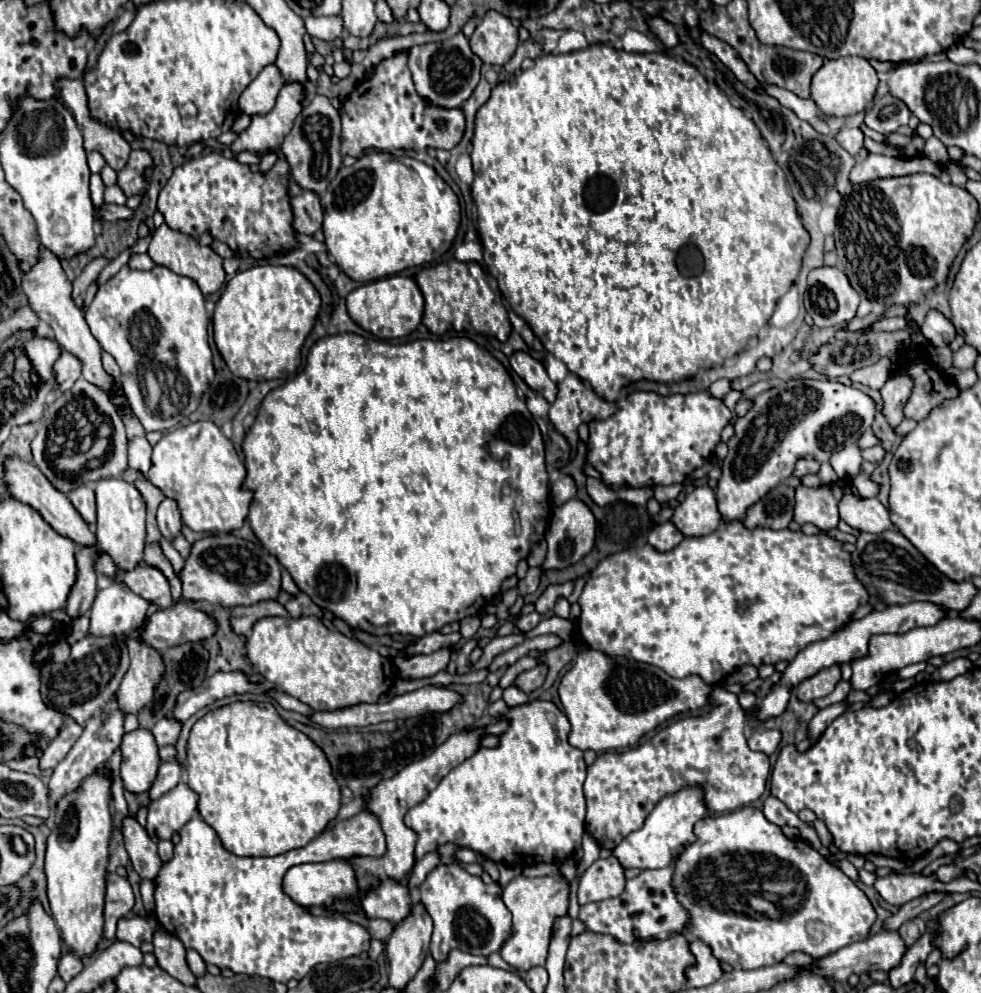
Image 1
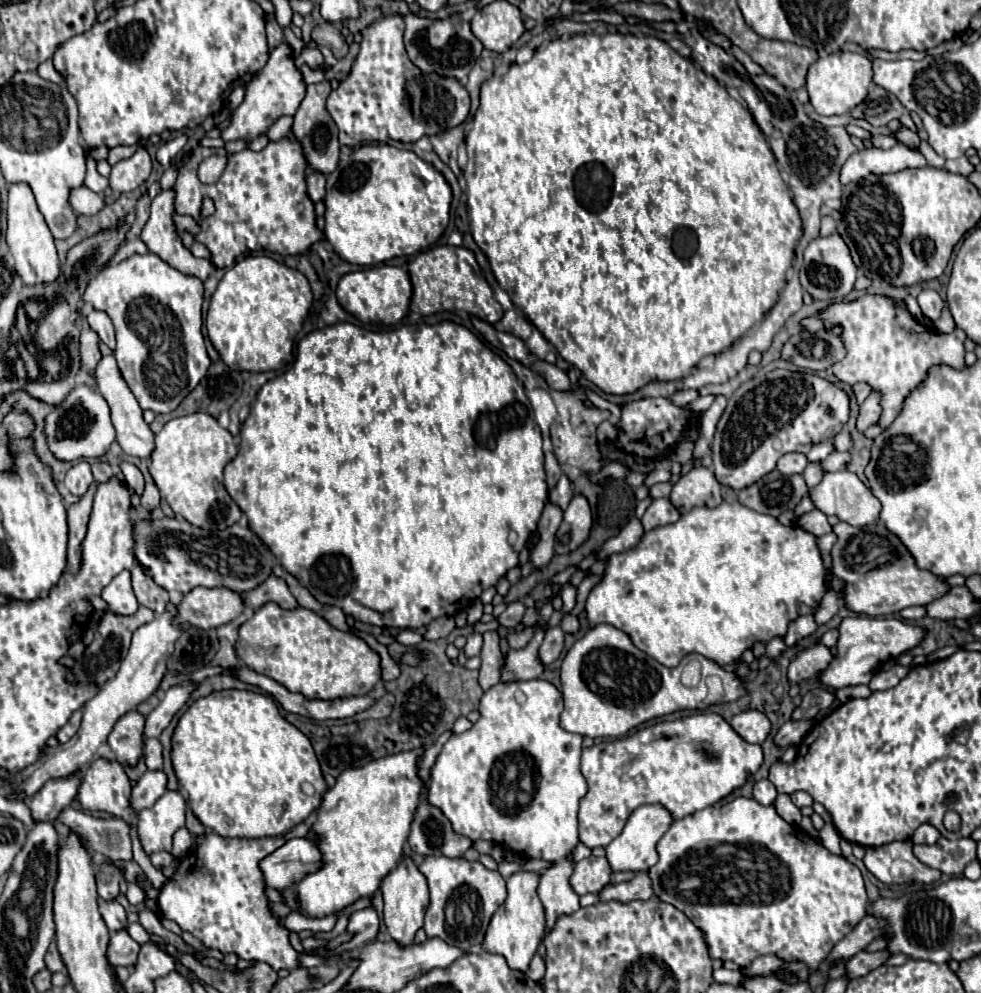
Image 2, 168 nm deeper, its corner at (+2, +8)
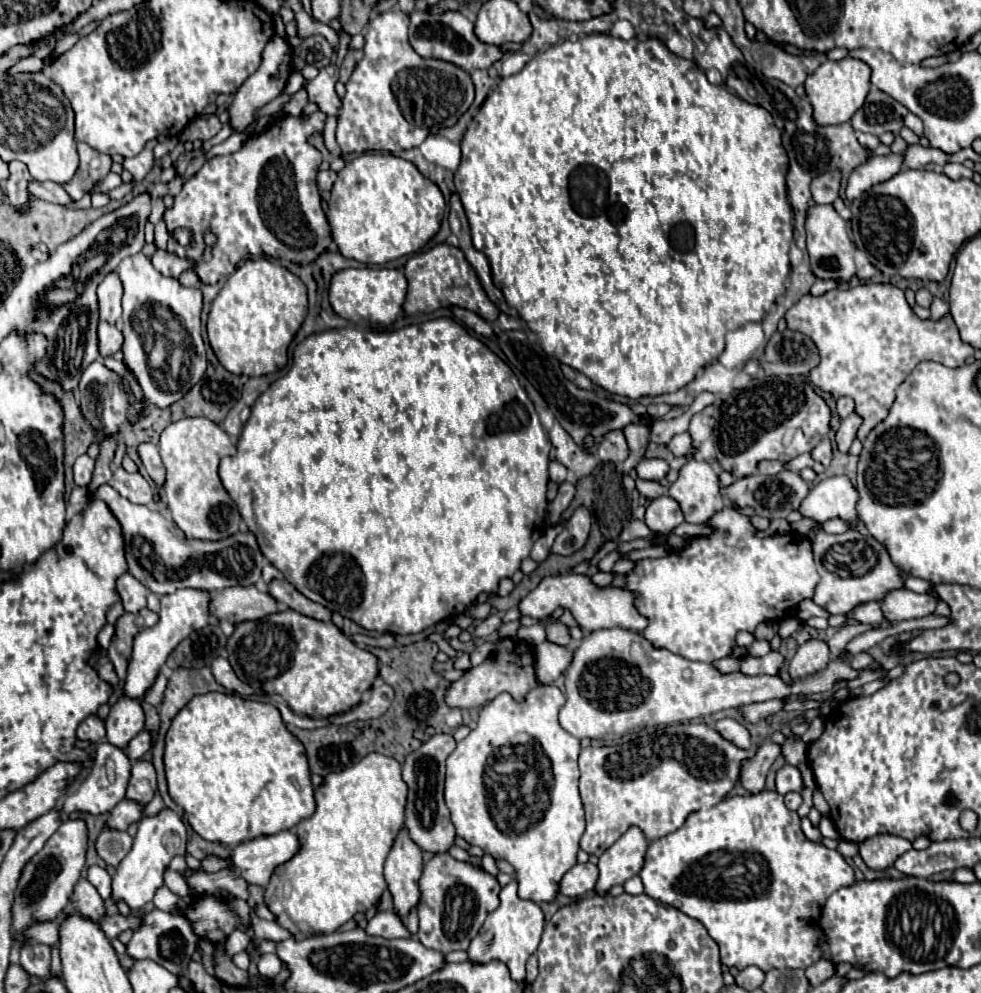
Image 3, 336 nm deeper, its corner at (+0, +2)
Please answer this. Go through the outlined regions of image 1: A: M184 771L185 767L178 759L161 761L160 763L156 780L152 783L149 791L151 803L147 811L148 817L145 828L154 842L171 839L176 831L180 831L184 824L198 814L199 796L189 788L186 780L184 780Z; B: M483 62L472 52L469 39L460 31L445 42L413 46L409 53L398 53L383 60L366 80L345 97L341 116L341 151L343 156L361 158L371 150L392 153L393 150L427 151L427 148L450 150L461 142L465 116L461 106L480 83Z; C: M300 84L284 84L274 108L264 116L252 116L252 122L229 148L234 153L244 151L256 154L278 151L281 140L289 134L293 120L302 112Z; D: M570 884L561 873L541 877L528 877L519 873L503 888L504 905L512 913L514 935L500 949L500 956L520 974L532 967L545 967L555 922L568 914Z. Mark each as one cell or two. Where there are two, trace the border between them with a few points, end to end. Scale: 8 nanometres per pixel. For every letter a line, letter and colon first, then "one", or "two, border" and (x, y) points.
A: two, border (183, 780), (180, 780), (151, 801)
B: two, border (407, 53), (407, 68), (416, 93), (432, 106), (449, 109), (457, 107), (460, 109)
C: one
D: one

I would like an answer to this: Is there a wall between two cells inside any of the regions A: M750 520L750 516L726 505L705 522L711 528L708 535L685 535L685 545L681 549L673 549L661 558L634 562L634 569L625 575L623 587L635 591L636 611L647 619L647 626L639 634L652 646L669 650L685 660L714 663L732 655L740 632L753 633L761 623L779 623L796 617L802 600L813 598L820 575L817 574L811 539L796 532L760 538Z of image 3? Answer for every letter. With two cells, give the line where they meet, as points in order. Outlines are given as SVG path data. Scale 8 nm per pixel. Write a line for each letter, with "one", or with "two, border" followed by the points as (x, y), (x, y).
A: one

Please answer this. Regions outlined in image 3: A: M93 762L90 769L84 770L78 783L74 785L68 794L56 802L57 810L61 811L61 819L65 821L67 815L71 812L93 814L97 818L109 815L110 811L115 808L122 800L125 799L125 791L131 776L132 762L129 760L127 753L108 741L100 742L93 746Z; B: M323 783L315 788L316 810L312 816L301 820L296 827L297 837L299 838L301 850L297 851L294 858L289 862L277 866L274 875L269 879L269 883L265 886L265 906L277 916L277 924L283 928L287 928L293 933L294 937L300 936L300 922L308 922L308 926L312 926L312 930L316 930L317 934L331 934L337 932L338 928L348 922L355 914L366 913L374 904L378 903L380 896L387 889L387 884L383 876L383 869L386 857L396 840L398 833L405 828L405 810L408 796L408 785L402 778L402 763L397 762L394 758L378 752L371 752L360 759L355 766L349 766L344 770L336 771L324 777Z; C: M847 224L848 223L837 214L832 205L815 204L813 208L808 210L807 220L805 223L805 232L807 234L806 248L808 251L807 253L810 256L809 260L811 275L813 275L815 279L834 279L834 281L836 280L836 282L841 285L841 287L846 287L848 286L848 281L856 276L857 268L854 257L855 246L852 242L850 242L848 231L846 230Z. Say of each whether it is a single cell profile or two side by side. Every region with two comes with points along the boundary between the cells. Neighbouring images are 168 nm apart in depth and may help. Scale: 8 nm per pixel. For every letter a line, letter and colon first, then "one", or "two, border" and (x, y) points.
A: one
B: one
C: one

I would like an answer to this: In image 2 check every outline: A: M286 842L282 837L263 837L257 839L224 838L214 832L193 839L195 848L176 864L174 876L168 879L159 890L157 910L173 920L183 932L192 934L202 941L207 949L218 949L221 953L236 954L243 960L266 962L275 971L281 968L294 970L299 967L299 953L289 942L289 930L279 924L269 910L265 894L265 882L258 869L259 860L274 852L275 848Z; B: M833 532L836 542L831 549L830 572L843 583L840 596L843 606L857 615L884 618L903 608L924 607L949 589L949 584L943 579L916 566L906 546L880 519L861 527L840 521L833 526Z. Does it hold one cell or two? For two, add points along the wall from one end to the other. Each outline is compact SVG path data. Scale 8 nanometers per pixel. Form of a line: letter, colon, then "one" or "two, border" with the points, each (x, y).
A: one
B: one

